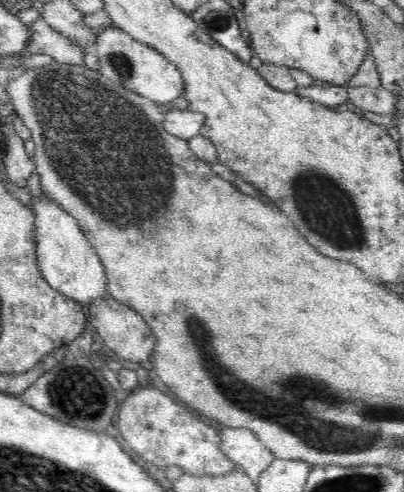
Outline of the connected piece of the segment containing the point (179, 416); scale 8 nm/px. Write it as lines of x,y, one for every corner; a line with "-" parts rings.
157,383
155,387
149,385
147,389
135,389
119,406
117,427
131,449
147,463
157,466
161,472
173,465
179,466
184,473
195,476
223,476
239,469
236,463
221,452
221,432
201,419
197,419
197,414
191,413
187,407
174,403
165,392
164,387

